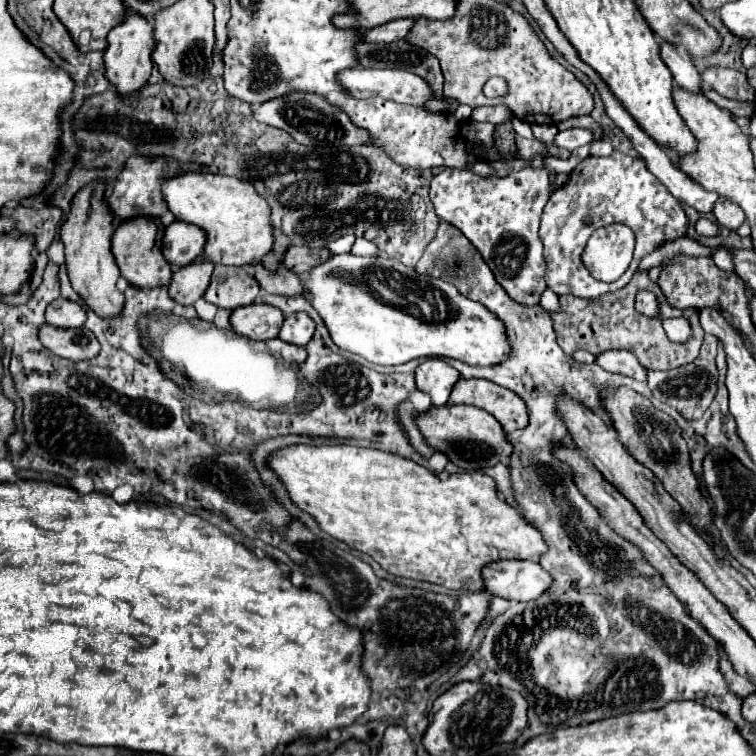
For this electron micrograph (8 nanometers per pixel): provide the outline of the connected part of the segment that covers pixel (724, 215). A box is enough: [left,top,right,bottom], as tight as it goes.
[712,198,746,230]

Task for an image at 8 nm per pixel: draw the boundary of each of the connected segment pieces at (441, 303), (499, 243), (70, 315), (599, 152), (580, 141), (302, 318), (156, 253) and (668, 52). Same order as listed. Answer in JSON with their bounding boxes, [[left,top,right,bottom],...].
[[302,254,510,366],[430,168,550,306],[46,298,86,328],[590,139,614,156],[554,128,592,152],[278,312,314,346],[112,216,172,288],[660,40,700,92]]

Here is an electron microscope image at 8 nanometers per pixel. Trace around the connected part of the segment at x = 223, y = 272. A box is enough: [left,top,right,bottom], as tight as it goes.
[204,266,260,308]

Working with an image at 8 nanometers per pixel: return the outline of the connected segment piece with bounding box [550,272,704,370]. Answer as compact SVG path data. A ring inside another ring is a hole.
M636 272L630 284L626 284L622 290L616 290L614 294L604 294L602 298L596 300L560 296L560 306L562 306L560 312L550 316L554 320L558 344L566 354L574 354L576 350L588 350L598 356L608 350L630 350L646 370L672 370L690 364L698 356L704 340L704 330L698 324L698 310L696 308L679 310L671 307L658 284L652 282L646 272ZM642 288L648 288L657 295L662 314L660 318L646 318L634 310L634 296ZM676 316L684 316L692 326L692 336L684 344L668 342L666 332L662 328L662 320Z

